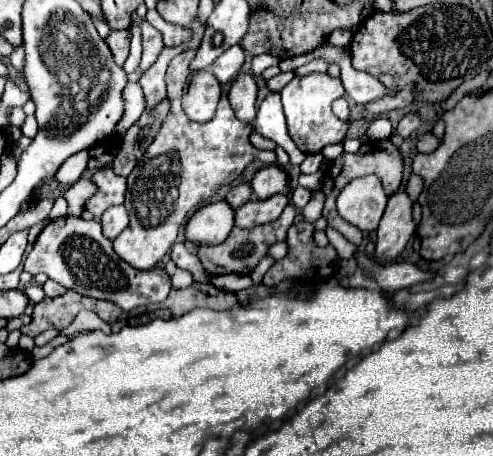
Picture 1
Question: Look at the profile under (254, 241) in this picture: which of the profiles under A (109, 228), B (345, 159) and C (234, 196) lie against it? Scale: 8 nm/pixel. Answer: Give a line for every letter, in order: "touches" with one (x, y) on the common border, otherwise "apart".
A: apart
B: apart
C: apart

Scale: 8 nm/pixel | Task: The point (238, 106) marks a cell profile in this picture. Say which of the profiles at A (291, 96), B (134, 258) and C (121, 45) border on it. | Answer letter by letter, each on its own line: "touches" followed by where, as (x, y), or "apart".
A: apart
B: touches (234, 113)
C: apart

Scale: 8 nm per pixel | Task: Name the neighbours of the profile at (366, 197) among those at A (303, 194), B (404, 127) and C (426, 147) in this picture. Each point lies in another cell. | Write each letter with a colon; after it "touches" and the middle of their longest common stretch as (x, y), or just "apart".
A: apart
B: apart
C: apart

